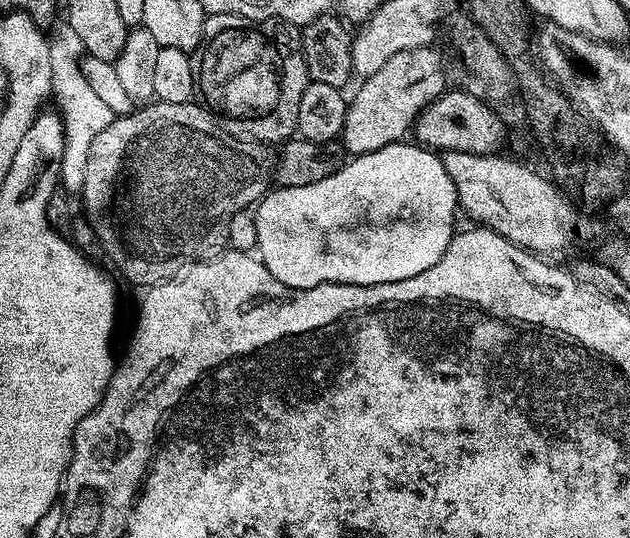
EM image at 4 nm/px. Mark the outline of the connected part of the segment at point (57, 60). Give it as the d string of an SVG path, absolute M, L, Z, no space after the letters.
M68 22L54 25L49 43L51 52L51 84L54 101L59 102L58 111L62 117L65 132L64 167L68 170L84 170L89 159L91 144L100 132L113 122L111 108L92 89L87 78L83 76L80 59L86 55L85 46L75 28Z

